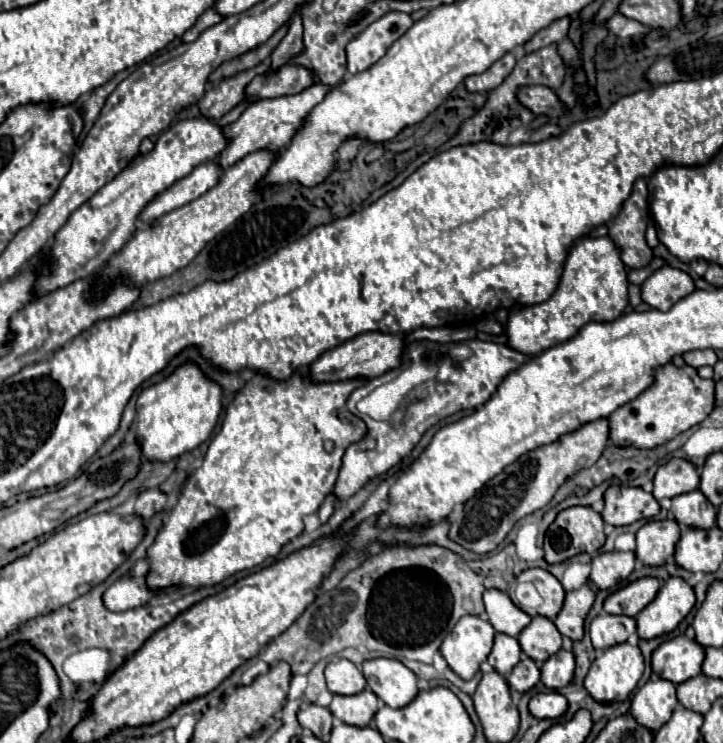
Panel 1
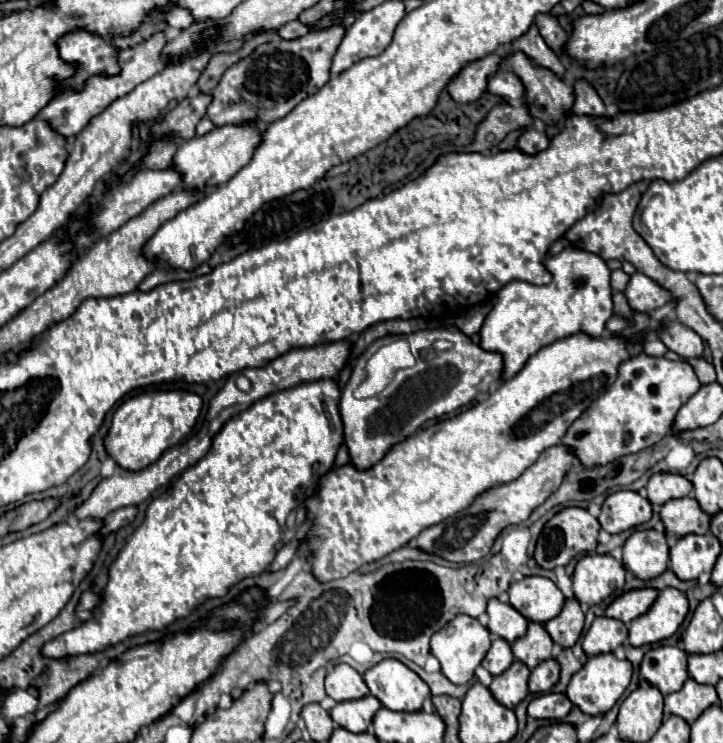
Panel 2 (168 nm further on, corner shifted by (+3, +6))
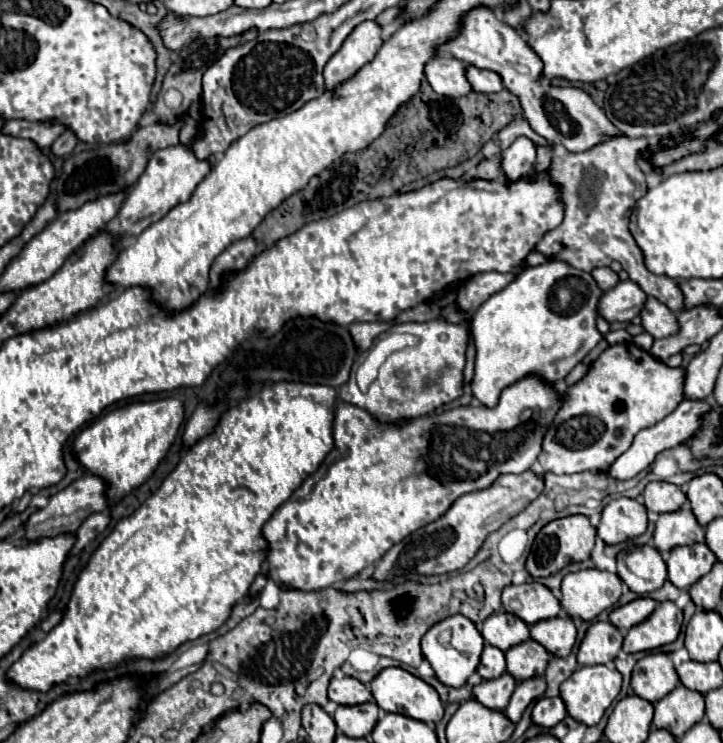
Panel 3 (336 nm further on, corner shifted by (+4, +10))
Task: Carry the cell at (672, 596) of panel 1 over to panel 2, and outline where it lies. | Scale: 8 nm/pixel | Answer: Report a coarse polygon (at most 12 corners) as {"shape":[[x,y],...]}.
{"shape":[[676,588],[630,624],[632,646],[670,638],[688,614]]}

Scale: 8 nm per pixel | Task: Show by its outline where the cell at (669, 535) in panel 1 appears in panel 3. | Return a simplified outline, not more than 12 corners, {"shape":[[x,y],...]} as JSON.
{"shape":[[655,546],[619,552],[617,574],[633,592],[663,586],[667,564]]}

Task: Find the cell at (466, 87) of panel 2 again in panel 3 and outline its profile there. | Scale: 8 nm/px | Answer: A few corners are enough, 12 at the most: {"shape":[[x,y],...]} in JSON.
{"shape":[[439,54],[425,66],[431,88],[449,98],[467,96],[467,64]]}

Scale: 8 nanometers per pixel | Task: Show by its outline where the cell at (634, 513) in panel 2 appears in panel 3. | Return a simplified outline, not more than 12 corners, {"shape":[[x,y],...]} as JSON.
{"shape":[[633,498],[611,500],[597,534],[605,544],[641,536],[647,508]]}

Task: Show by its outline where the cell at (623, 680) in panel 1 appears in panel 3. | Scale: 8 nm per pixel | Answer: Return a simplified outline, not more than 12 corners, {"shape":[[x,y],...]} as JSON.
{"shape":[[605,664],[581,666],[563,684],[567,714],[595,726],[623,676]]}

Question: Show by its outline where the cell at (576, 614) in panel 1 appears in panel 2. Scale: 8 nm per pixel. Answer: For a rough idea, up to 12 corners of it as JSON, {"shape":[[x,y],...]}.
{"shape":[[574,598],[544,624],[552,642],[572,648],[584,626]]}

